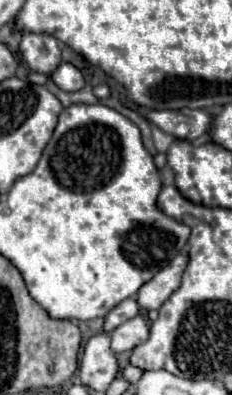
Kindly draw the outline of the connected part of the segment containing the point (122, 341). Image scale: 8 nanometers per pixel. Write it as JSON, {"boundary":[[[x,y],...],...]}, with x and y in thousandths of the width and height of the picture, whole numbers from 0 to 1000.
{"boundary":[[[582,800],[478,841],[478,886],[547,891],[547,886],[573,886],[582,876],[634,866],[634,856],[642,856],[642,825],[634,825],[625,805]]]}

